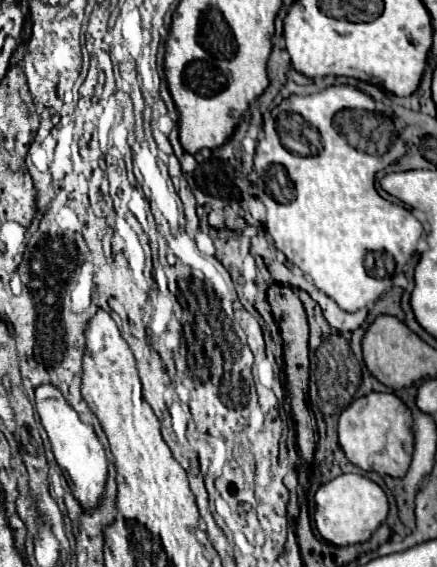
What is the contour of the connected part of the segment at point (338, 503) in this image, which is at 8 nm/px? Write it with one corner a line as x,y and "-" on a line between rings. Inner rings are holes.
343,473
321,485
315,493
315,523
323,539
333,545
355,545
367,541
375,529
385,523
389,501
385,491
371,479
357,473

